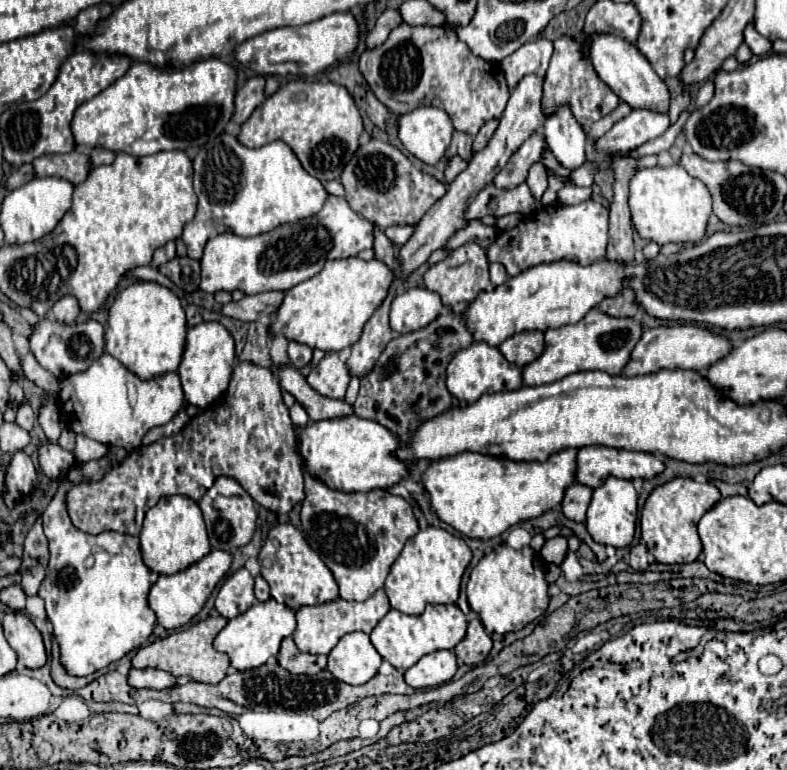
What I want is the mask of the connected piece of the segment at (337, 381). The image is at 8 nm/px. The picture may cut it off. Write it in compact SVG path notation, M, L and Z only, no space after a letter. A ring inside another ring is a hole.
M330 352L310 370L306 380L326 398L344 398L350 382L350 370L338 352Z

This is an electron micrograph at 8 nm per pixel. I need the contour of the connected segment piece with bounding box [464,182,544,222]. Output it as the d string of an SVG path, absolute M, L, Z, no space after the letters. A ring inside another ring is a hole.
M526 182L520 184L518 188L512 188L512 190L502 190L502 188L496 188L494 184L488 184L484 186L478 196L472 200L472 204L468 206L466 214L464 214L464 220L470 222L470 220L480 220L484 216L506 216L506 214L532 214L536 210L542 210L542 200L536 200L530 192L530 188Z

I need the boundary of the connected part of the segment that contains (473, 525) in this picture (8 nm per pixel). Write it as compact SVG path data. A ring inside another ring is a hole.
M576 450L552 454L546 462L512 462L474 452L462 452L432 462L422 474L422 486L428 492L432 512L456 532L490 540L514 524L542 516L562 502L564 490L574 482Z

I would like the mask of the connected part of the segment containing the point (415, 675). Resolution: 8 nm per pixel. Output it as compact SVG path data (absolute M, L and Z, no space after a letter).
M436 650L432 654L422 656L412 668L408 668L404 678L408 686L424 690L452 680L456 668L456 654L452 650Z

